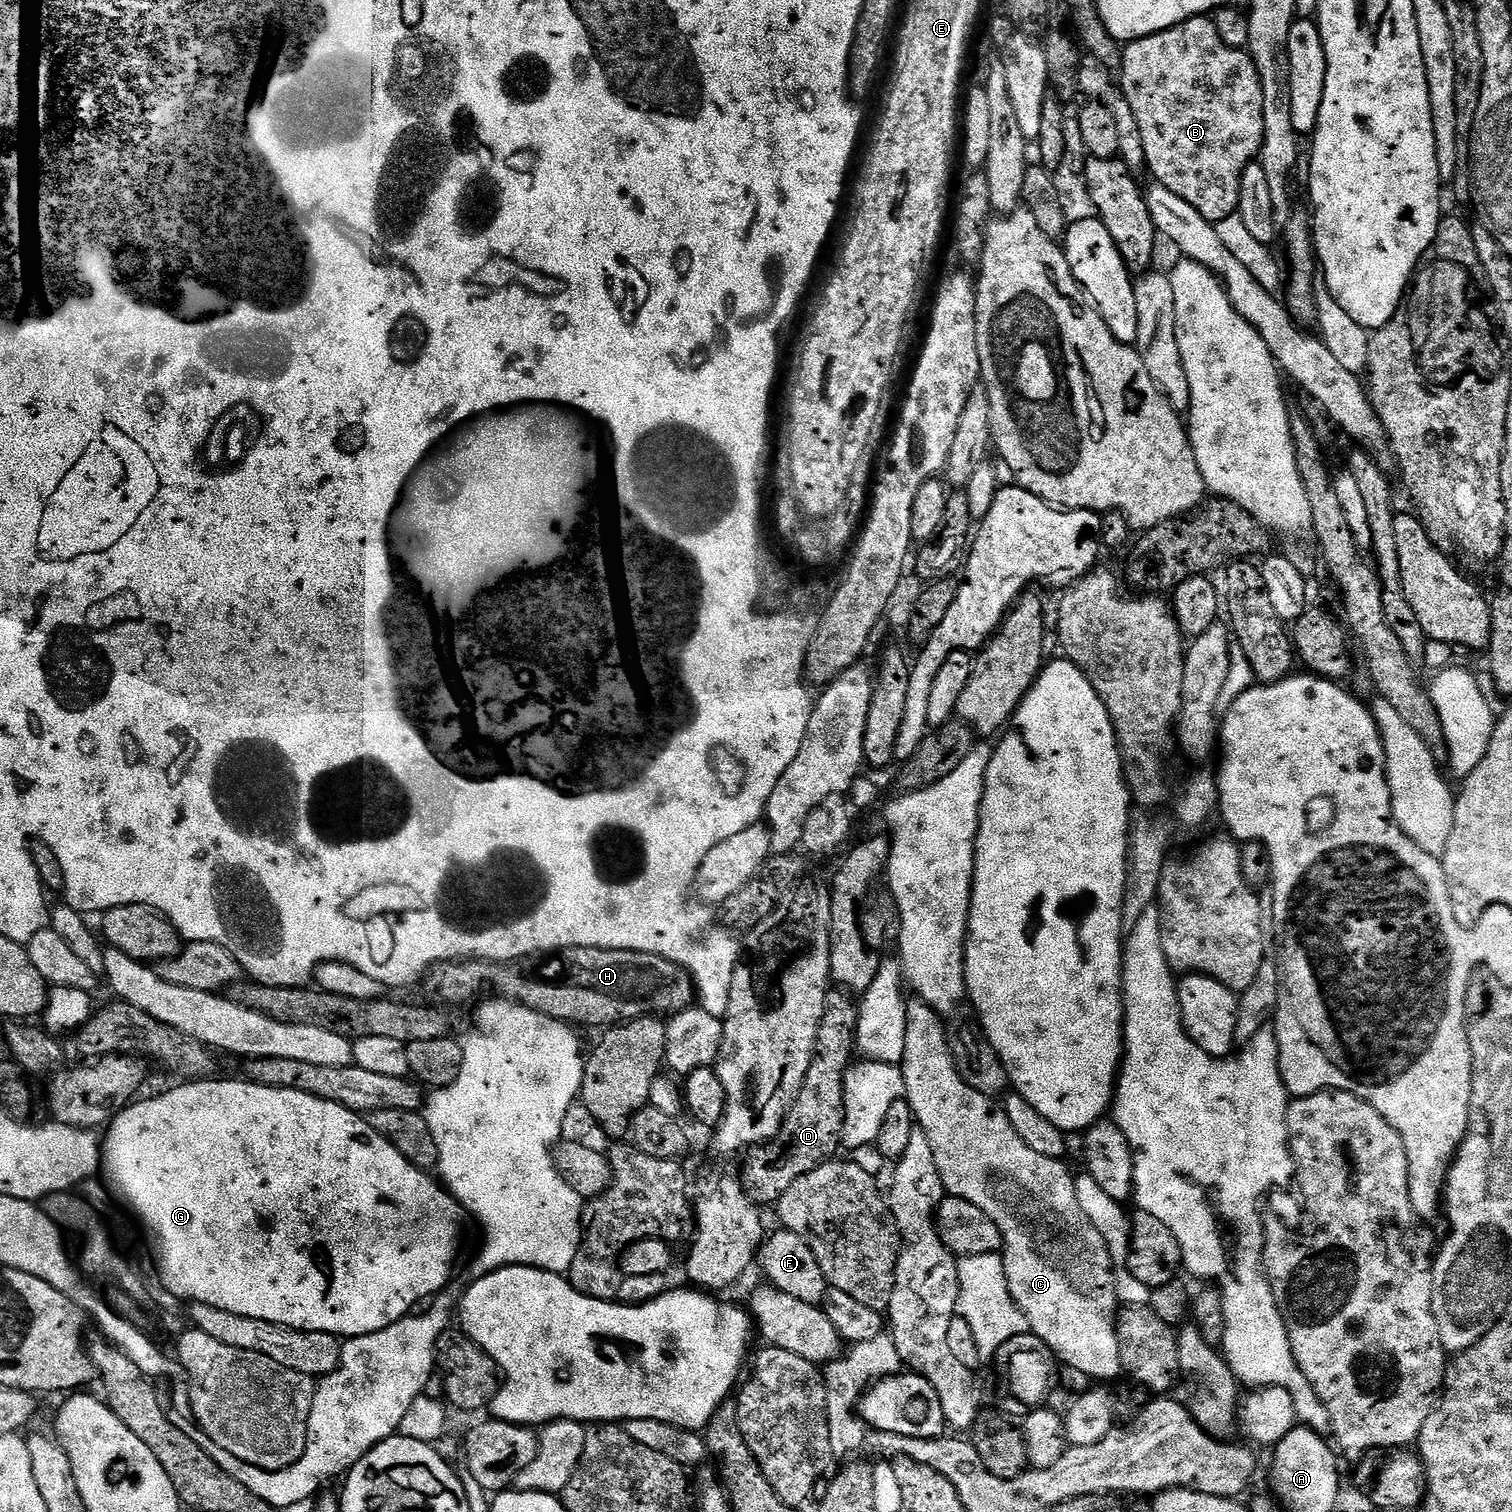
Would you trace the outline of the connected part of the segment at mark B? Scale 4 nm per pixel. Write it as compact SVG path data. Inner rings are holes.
M1207 15L1192 16L1183 20L1173 28L1143 36L1137 40L1127 41L1123 45L1120 66L1118 69L1118 84L1121 84L1122 94L1126 102L1130 102L1130 110L1134 110L1134 118L1138 122L1138 131L1142 133L1142 150L1147 171L1152 171L1152 180L1159 182L1170 194L1178 194L1182 202L1190 202L1202 218L1210 221L1224 220L1237 211L1239 206L1239 184L1246 166L1255 161L1262 146L1262 82L1258 78L1258 70L1254 66L1252 57L1242 48L1231 48L1218 38L1218 30L1214 22Z

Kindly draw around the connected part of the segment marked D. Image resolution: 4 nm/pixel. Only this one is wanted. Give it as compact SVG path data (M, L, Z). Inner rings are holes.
M829 991L818 1026L816 1048L812 1052L812 1061L808 1073L804 1075L800 1092L776 1136L759 1145L744 1164L742 1183L753 1204L775 1205L793 1182L837 1155L836 1148L841 1147L840 1130L844 1120L844 1075L850 1063L848 1051L851 1053L854 1048L857 1011L857 1001L847 991Z

